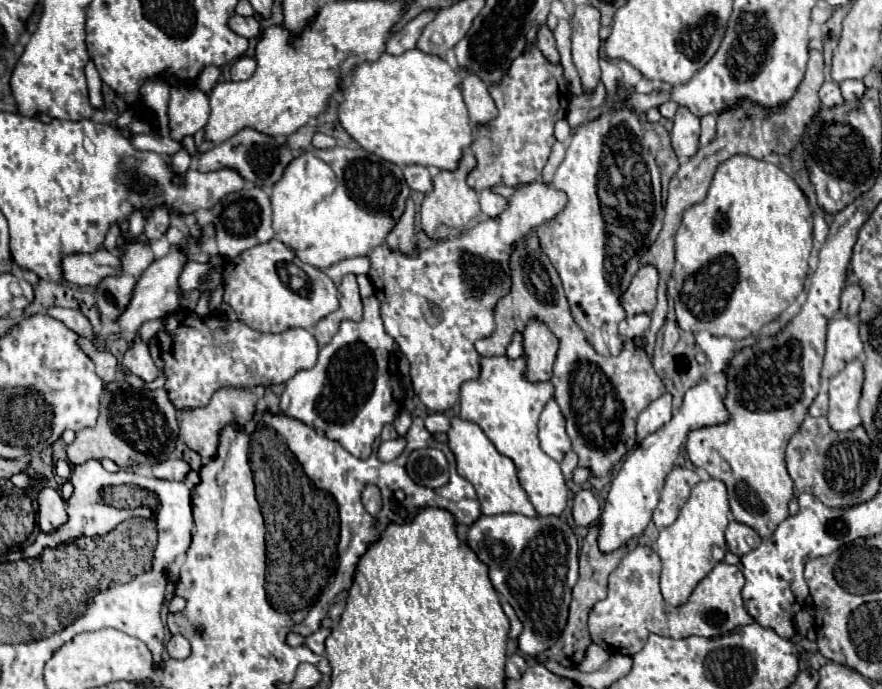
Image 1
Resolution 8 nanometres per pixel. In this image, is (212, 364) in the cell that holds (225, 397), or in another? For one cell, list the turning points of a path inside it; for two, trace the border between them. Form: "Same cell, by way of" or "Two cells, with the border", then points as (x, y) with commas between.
Two cells, with the border (178, 412), (184, 408), (208, 405), (212, 394), (217, 389), (223, 387), (233, 386), (239, 388), (259, 385), (265, 387)

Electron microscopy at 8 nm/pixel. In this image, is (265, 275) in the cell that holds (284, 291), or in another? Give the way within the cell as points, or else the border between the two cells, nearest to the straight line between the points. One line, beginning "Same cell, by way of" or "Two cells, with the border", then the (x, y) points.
Same cell, by way of (275, 286)

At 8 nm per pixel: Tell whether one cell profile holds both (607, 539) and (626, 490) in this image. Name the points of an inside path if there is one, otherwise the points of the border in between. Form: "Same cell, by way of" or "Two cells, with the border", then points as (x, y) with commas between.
Same cell, by way of (615, 515)

